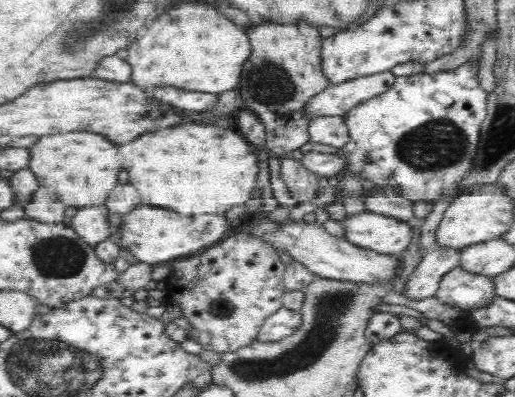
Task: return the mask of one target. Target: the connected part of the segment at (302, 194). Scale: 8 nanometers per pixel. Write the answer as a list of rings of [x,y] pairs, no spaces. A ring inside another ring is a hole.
[[[293,158],[281,161],[282,180],[294,199],[301,202],[313,201],[321,195],[319,180],[321,176],[311,171]]]

